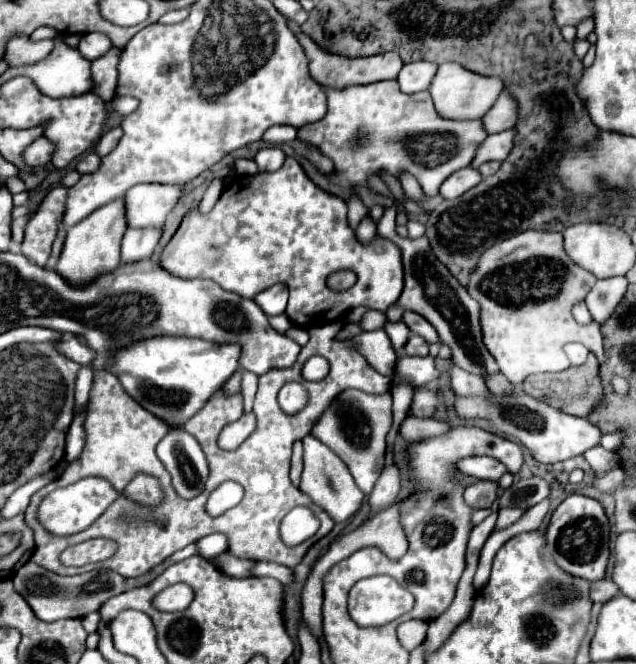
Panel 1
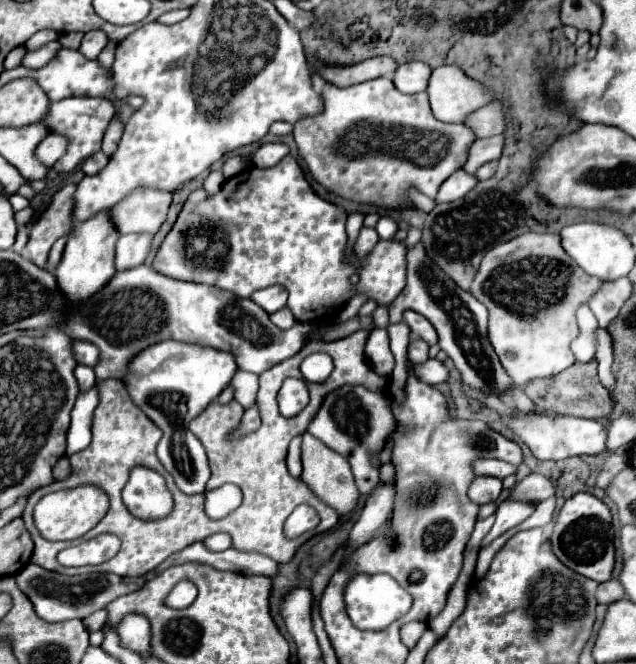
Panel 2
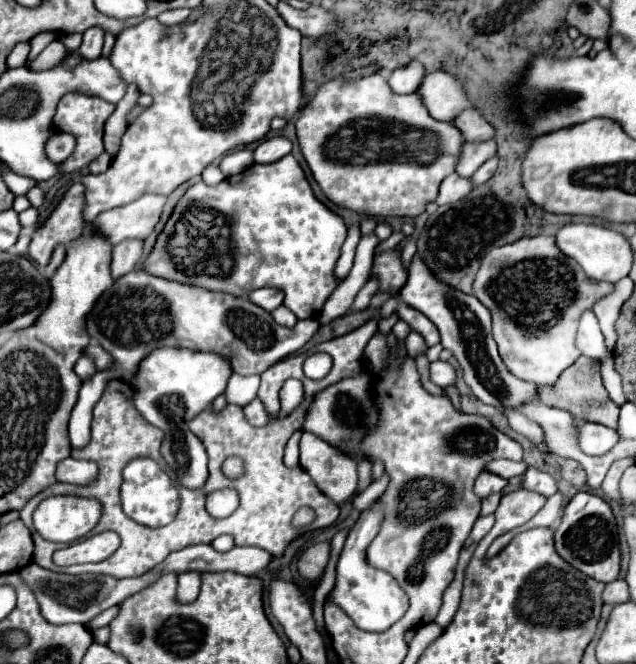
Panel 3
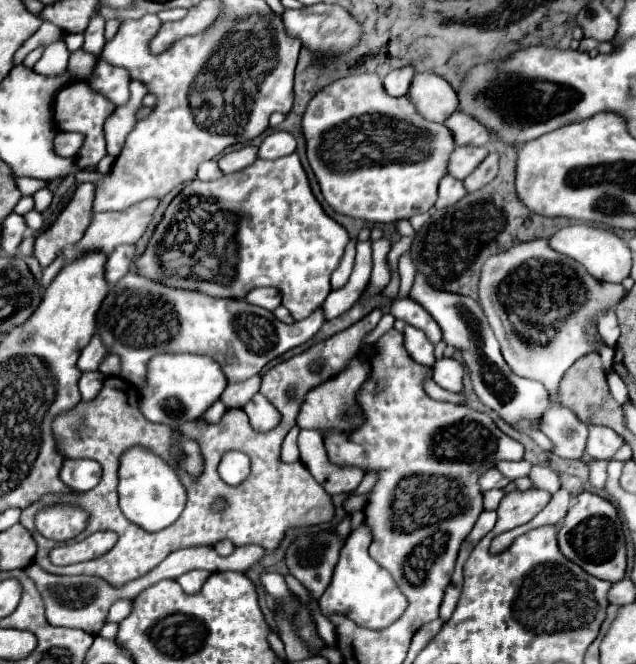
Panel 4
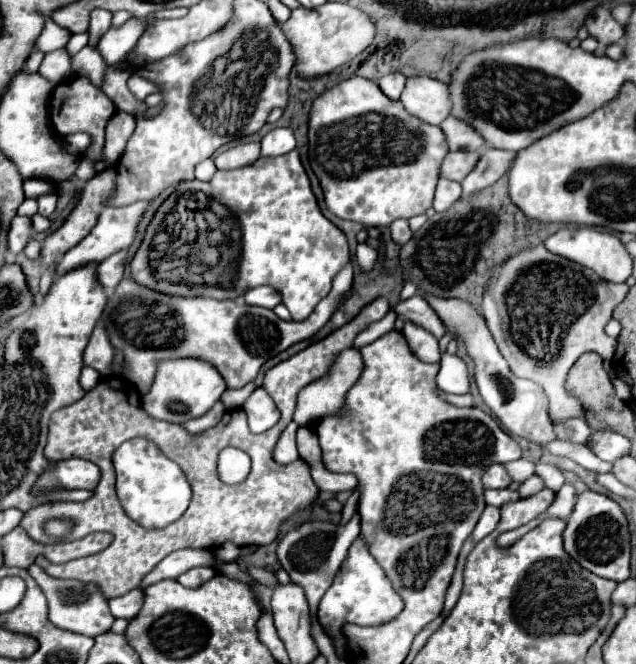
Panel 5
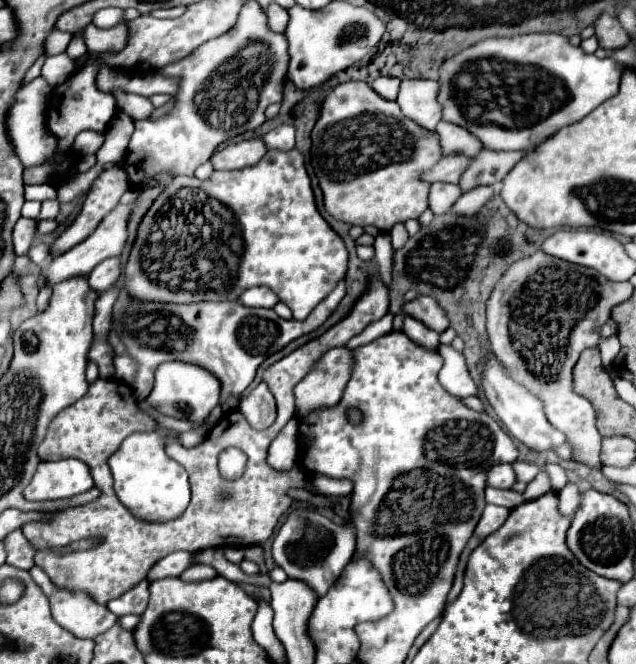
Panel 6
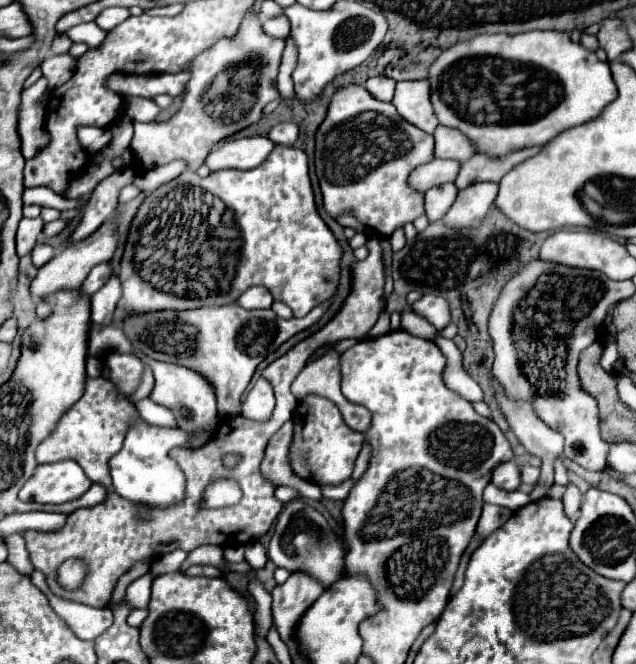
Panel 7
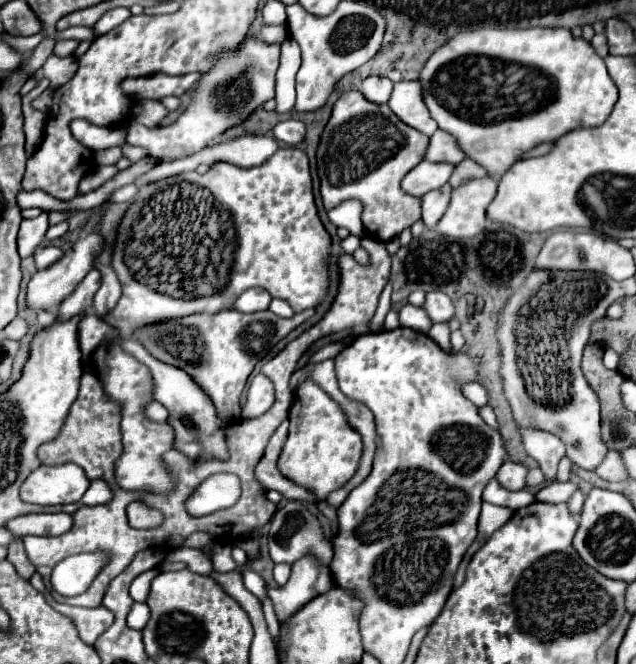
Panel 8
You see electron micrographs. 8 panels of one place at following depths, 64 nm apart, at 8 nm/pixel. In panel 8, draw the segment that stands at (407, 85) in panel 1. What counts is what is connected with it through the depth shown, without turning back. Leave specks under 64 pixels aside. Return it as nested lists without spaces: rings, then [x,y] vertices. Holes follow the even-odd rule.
[[[370,76],[362,82],[360,86],[360,92],[370,100],[370,102],[376,102],[376,104],[386,104],[390,94],[392,94],[392,82],[382,78],[382,76]]]

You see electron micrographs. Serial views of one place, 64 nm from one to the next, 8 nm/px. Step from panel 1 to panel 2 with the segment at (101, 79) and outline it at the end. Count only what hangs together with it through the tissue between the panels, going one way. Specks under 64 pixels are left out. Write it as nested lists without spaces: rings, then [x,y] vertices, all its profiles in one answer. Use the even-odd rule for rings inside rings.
[[[108,42],[106,48],[100,52],[98,60],[100,60],[102,66],[106,66],[106,68],[112,66],[112,62],[114,62],[114,48],[116,48],[116,42]]]

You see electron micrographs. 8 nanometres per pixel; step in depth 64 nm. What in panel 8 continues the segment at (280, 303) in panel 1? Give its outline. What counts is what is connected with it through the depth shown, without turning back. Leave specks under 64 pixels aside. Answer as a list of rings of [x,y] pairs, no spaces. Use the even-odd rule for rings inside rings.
[[[250,288],[246,290],[236,302],[234,302],[234,310],[238,312],[260,312],[260,310],[266,310],[268,304],[270,304],[270,294],[266,290],[260,290],[260,288]]]

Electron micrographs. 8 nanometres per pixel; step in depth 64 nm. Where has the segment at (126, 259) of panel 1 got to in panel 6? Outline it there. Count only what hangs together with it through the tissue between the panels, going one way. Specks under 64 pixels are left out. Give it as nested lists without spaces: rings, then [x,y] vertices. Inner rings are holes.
[[[108,258],[88,274],[88,284],[92,290],[102,292],[102,290],[108,290],[118,278],[120,278],[120,260]]]

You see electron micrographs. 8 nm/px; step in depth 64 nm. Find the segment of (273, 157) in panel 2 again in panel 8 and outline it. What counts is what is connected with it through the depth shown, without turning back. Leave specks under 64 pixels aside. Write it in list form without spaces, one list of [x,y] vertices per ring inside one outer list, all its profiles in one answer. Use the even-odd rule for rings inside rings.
[[[284,120],[274,126],[274,138],[284,146],[298,146],[306,136],[306,126],[300,120]]]

